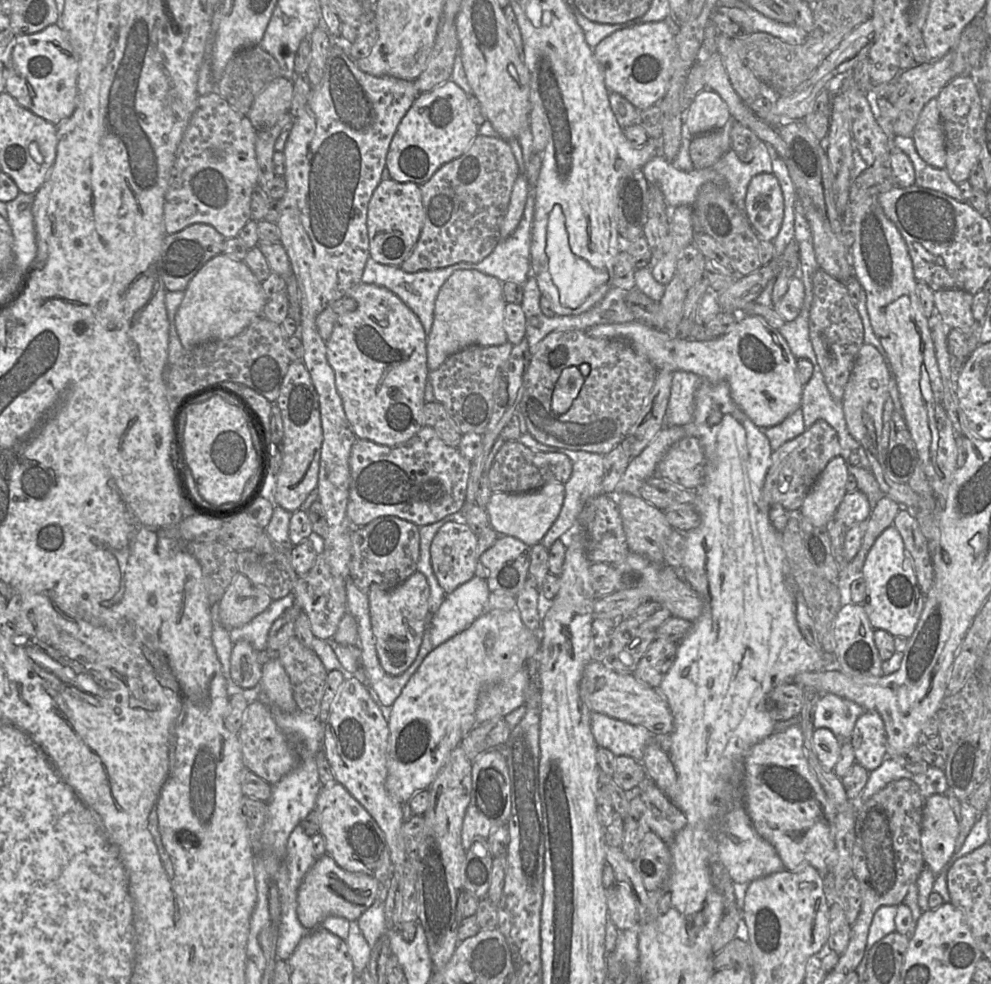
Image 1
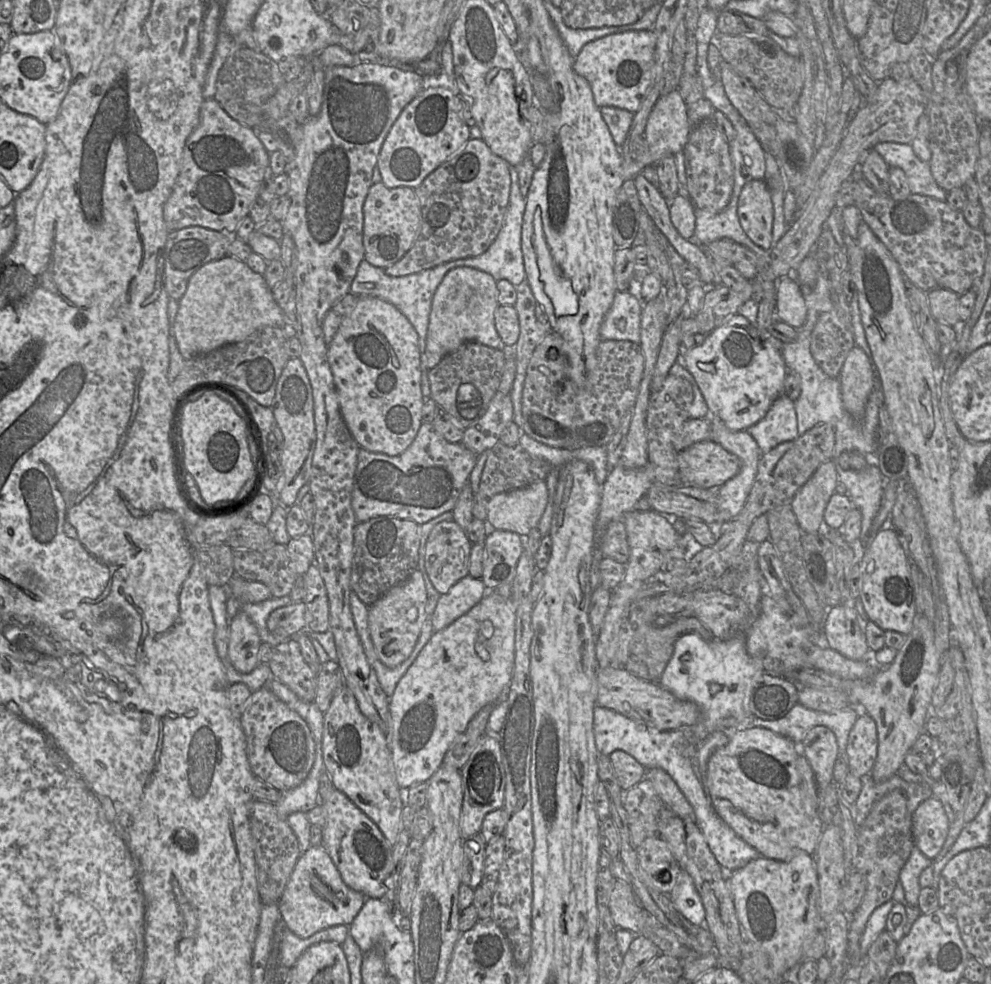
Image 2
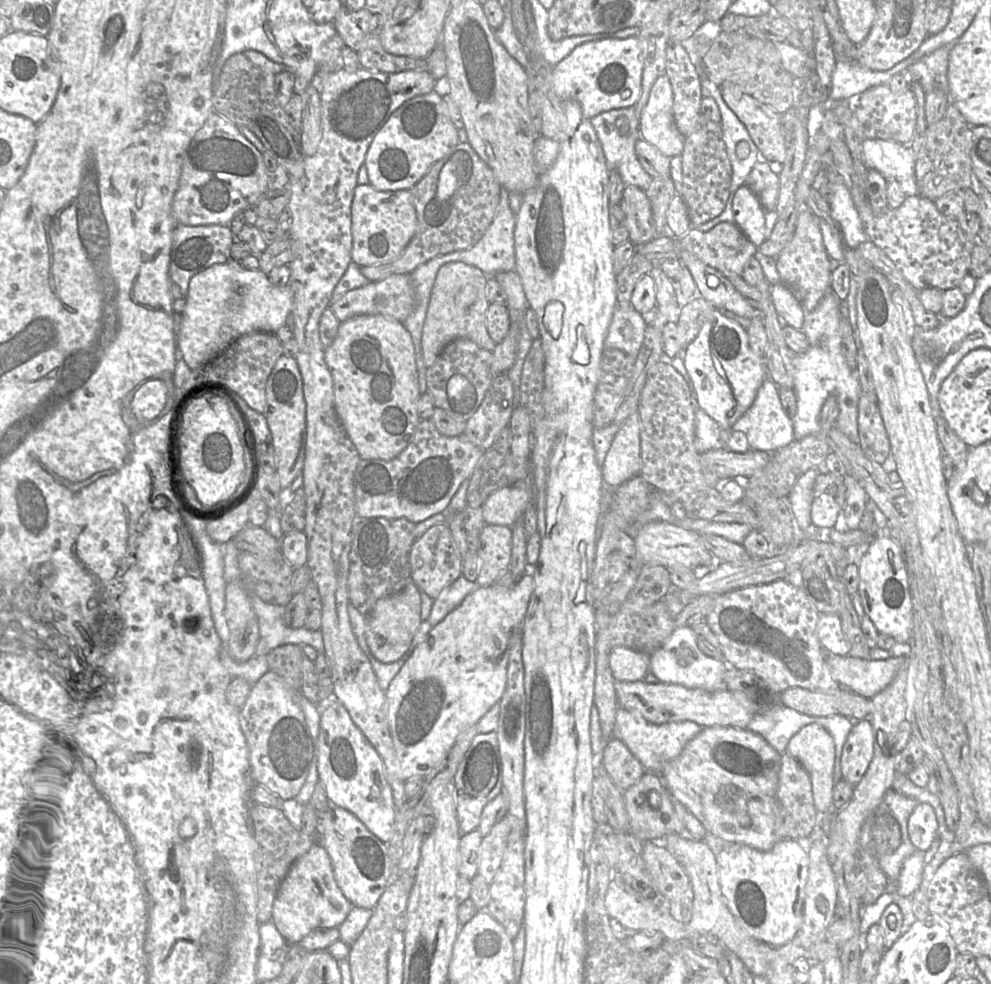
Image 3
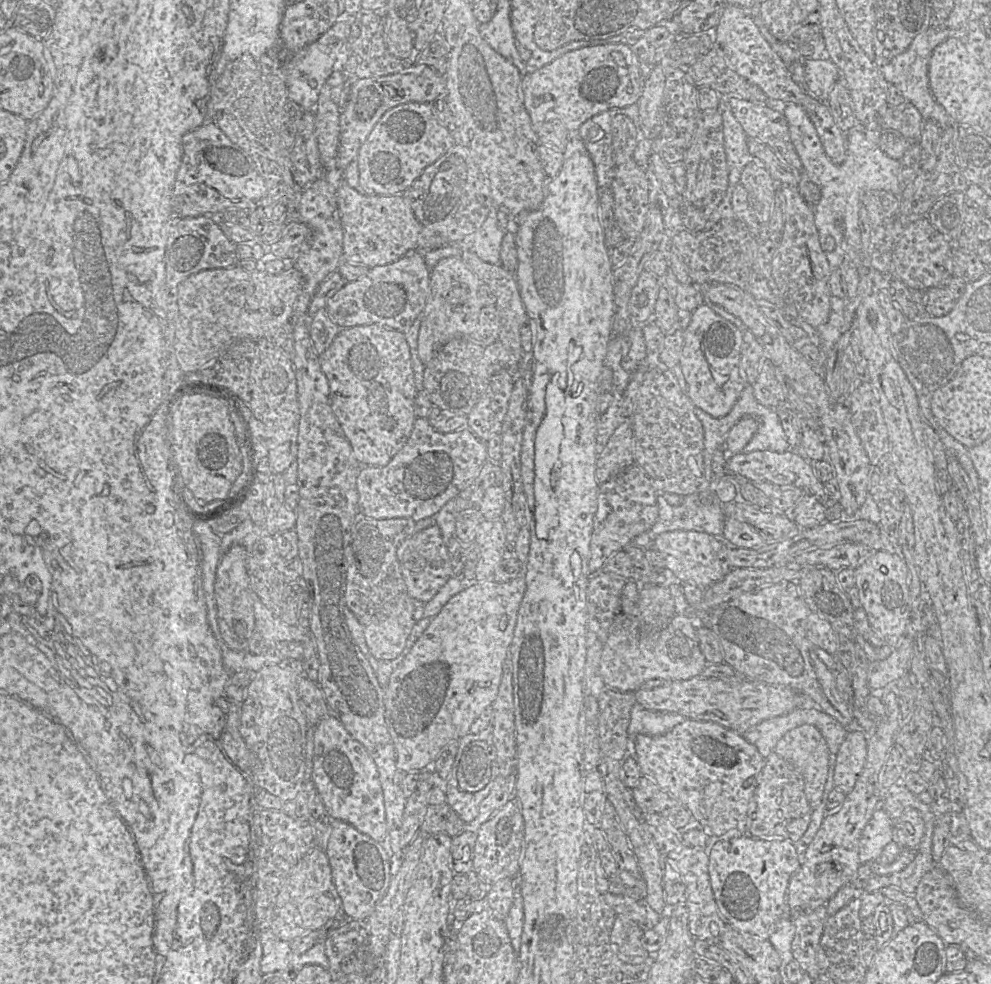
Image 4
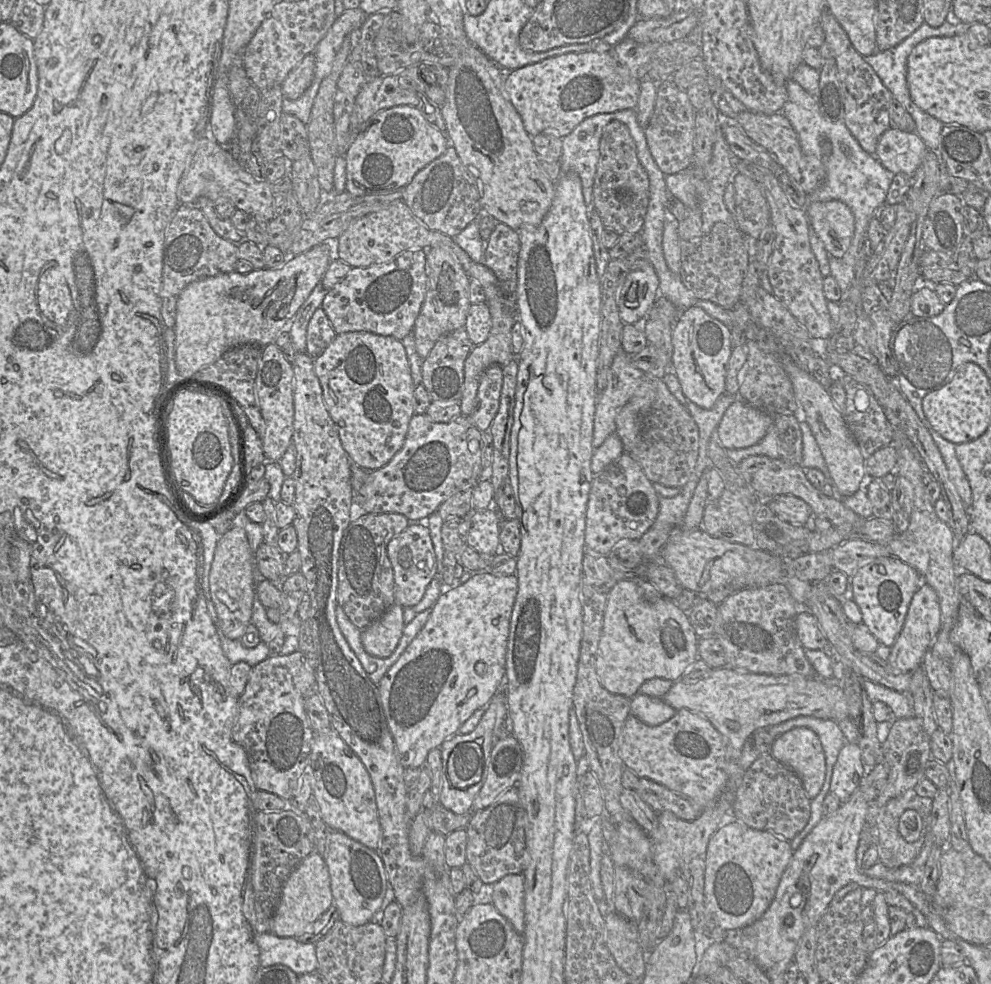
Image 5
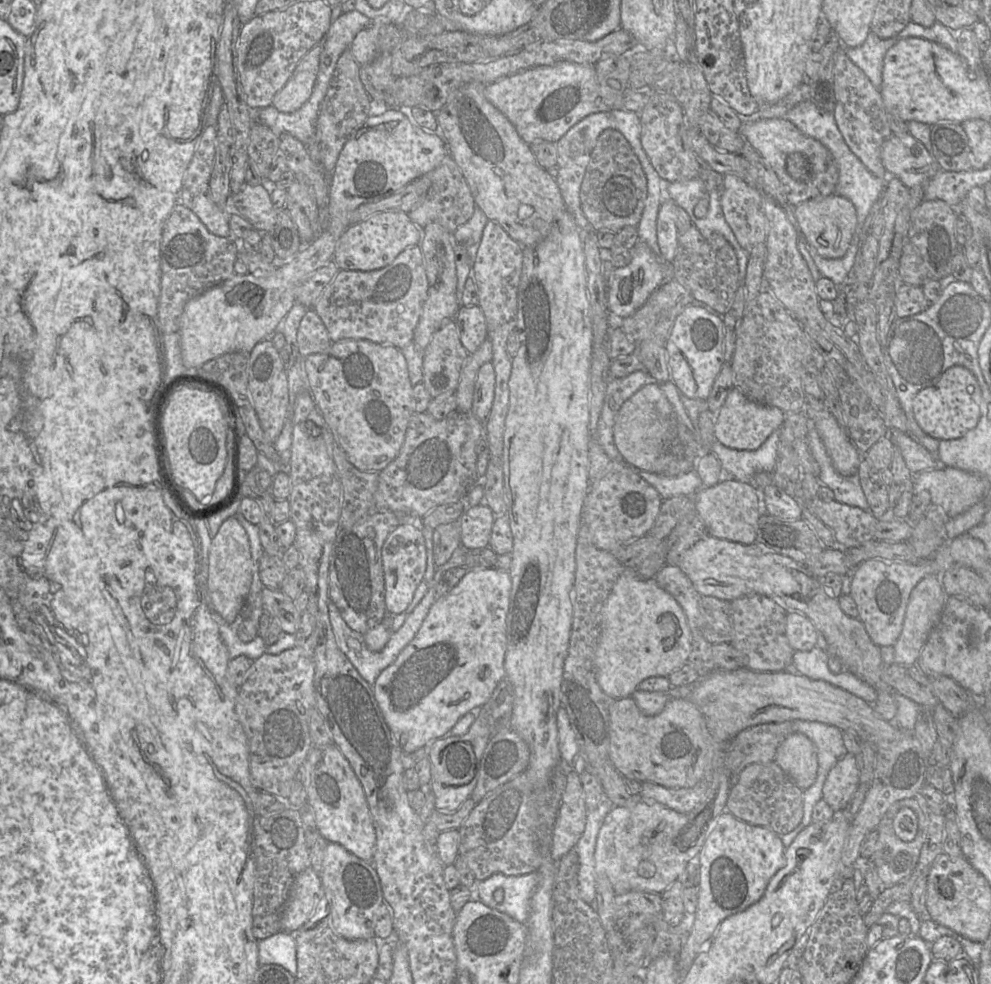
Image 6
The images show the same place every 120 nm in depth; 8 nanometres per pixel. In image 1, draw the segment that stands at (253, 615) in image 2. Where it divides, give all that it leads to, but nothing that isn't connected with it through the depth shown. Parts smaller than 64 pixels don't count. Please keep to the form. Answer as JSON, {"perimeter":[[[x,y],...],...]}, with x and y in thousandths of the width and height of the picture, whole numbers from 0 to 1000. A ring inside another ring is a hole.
{"perimeter":[[[296,602],[287,608],[275,610],[270,618],[256,627],[251,633],[231,639],[234,653],[242,650],[250,651],[258,662],[269,660],[271,640],[279,629],[284,627],[298,611]]]}

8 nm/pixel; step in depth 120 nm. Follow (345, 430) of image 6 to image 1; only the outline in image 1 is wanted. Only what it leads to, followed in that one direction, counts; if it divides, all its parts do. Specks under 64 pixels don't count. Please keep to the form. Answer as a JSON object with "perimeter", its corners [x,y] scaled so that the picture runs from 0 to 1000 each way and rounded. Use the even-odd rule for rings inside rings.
{"perimeter":[[[362,288],[351,300],[359,306],[359,313],[340,322],[334,341],[329,347],[330,365],[338,380],[338,391],[345,405],[349,424],[360,446],[373,447],[382,452],[400,454],[414,447],[428,432],[427,413],[429,391],[432,387],[431,340],[421,320],[398,298],[377,289]]]}

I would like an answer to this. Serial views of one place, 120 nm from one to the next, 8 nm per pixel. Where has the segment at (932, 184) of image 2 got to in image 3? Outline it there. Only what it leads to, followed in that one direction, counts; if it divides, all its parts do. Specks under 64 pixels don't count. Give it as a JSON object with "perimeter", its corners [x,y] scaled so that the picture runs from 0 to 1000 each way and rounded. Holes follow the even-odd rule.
{"perimeter":[[[893,141],[869,143],[870,165],[874,172],[883,172],[893,182],[903,182],[915,199],[926,198],[921,152],[912,146]]]}

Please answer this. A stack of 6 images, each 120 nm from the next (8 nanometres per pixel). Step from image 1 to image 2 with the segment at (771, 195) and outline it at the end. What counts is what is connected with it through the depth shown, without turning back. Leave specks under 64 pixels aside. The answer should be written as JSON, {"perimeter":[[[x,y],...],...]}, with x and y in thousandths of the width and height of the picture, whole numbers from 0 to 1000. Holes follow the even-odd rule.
{"perimeter":[[[759,183],[752,187],[745,202],[744,217],[755,242],[776,254],[779,250],[780,208],[772,183]]]}

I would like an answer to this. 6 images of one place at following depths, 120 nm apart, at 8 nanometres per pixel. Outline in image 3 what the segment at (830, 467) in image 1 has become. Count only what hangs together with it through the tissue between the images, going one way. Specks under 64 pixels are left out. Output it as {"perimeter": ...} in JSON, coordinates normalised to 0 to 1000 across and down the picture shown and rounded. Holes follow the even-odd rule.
{"perimeter":[[[824,477],[815,478],[805,487],[796,503],[799,519],[809,539],[820,534],[818,515],[822,506],[821,492],[826,482]]]}

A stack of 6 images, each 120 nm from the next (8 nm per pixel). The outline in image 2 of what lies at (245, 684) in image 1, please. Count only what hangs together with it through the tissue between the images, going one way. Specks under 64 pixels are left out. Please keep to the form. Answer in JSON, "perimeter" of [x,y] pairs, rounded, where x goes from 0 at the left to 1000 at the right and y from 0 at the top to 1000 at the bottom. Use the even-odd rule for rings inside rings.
{"perimeter":[[[245,620],[231,632],[230,668],[242,684],[252,684],[259,676],[263,650],[258,636]]]}

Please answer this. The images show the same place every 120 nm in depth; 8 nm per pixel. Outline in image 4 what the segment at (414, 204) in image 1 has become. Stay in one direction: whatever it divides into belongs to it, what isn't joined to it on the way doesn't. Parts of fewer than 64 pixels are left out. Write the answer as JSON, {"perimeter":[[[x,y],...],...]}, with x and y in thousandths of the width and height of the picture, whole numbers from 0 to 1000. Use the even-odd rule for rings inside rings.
{"perimeter":[[[345,182],[339,203],[347,238],[346,264],[374,273],[397,267],[413,255],[436,254],[430,250],[430,232],[419,222],[407,198],[367,197]]]}

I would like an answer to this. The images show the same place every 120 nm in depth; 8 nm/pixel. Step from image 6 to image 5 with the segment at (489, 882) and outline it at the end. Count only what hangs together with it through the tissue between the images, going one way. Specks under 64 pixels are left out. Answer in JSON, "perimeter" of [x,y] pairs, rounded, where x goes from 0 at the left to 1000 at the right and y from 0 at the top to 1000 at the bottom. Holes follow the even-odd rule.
{"perimeter":[[[514,888],[496,899],[496,918],[519,945],[528,950],[530,944],[530,892]]]}

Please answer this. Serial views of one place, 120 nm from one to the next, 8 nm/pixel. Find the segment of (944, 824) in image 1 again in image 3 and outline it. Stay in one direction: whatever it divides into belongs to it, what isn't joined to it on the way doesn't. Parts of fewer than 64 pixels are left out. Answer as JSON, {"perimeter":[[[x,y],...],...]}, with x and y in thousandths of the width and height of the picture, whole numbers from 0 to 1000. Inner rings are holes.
{"perimeter":[[[926,816],[916,832],[916,849],[927,865],[935,865],[946,851],[947,835],[936,816]]]}

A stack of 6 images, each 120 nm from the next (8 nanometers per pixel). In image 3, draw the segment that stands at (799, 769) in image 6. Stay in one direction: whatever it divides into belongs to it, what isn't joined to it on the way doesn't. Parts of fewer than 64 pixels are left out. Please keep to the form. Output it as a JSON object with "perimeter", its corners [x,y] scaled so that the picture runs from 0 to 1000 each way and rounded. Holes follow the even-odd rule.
{"perimeter":[[[815,736],[796,752],[792,765],[804,771],[815,785],[825,826],[843,826],[844,823],[841,821],[843,755],[838,745],[826,736]]]}

